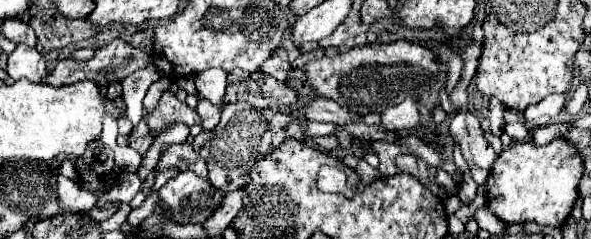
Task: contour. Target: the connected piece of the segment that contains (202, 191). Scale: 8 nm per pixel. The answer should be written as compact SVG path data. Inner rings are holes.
M179 171L159 191L159 201L169 205L175 223L205 223L211 213L221 205L225 193L213 189L207 179L197 177L193 171Z

